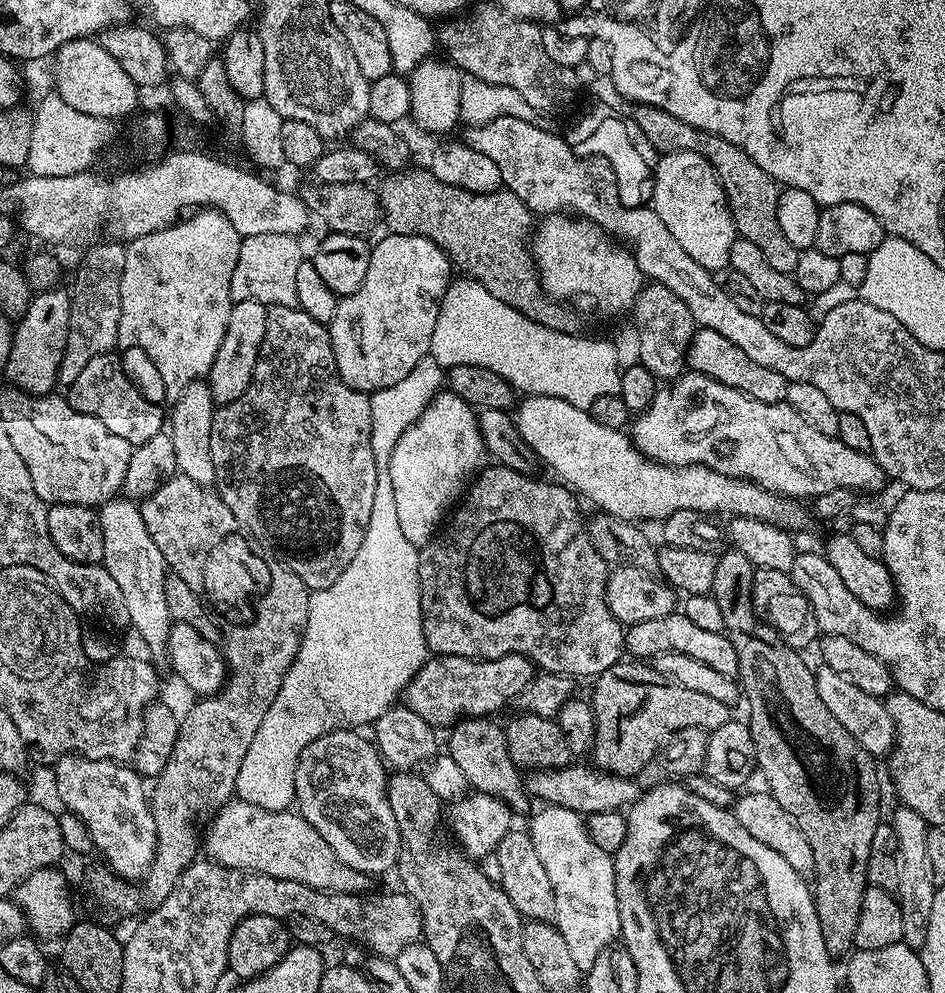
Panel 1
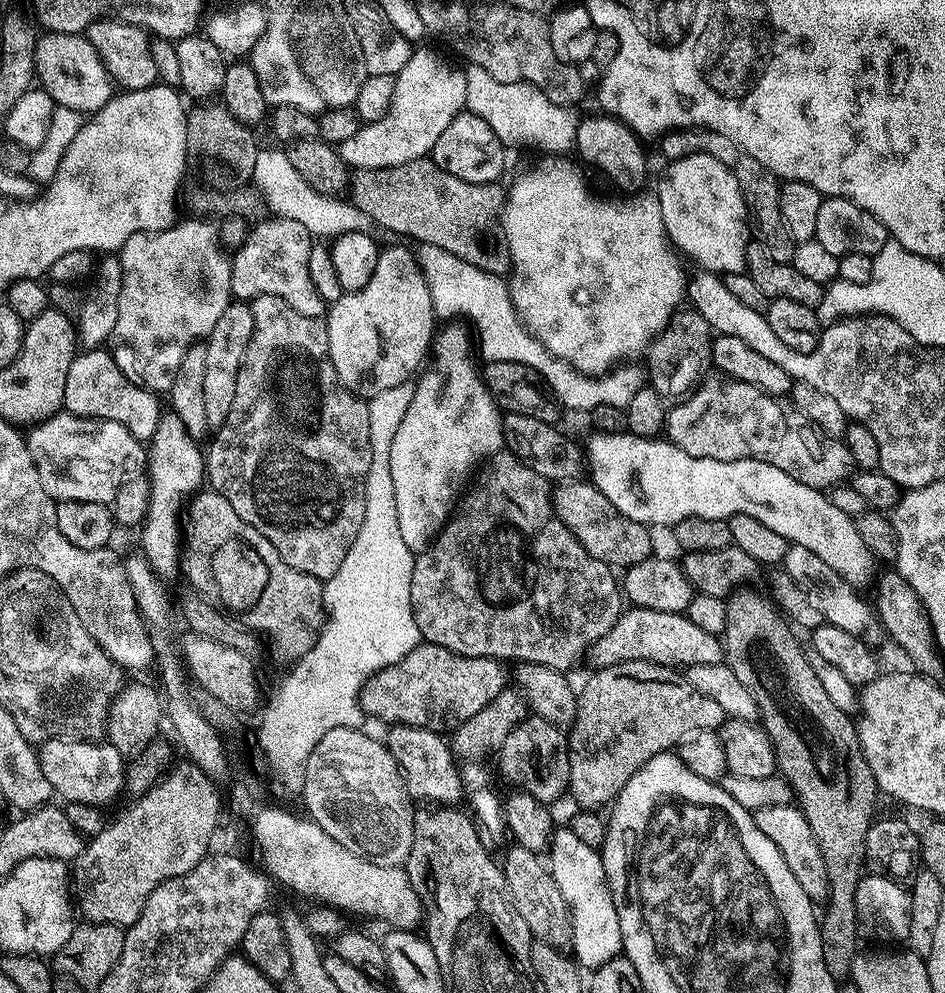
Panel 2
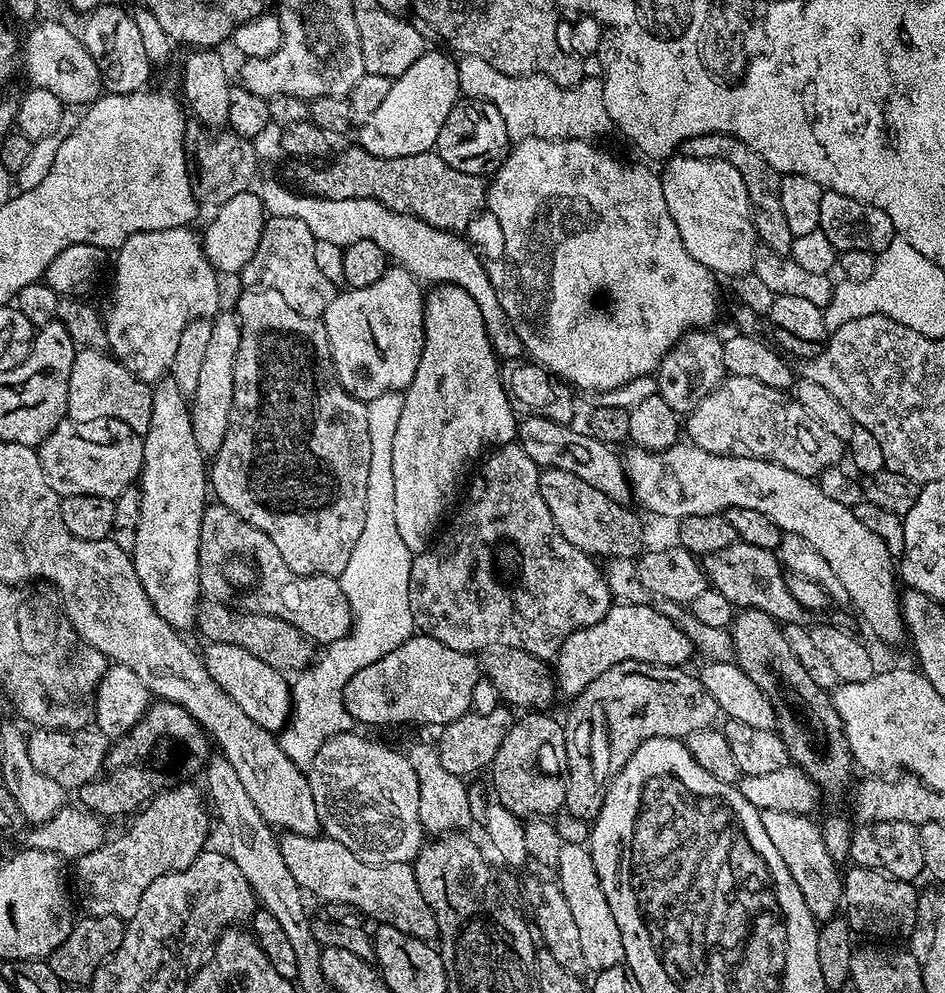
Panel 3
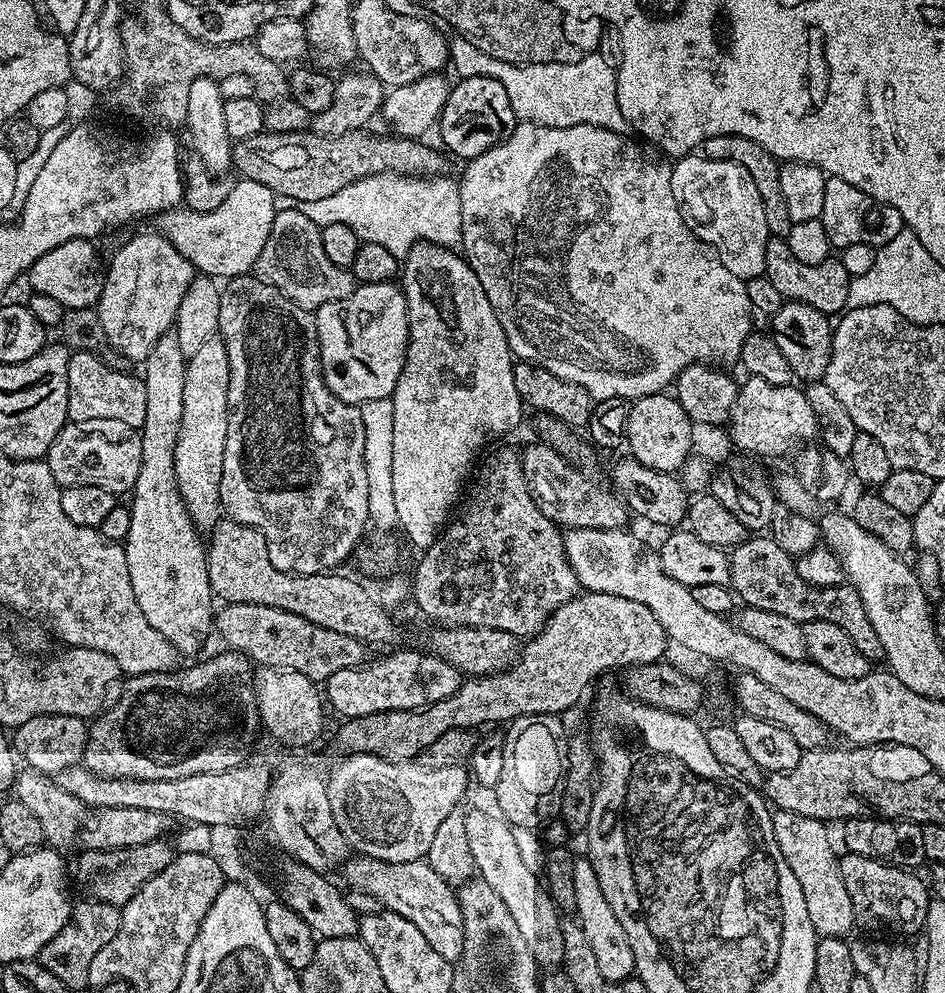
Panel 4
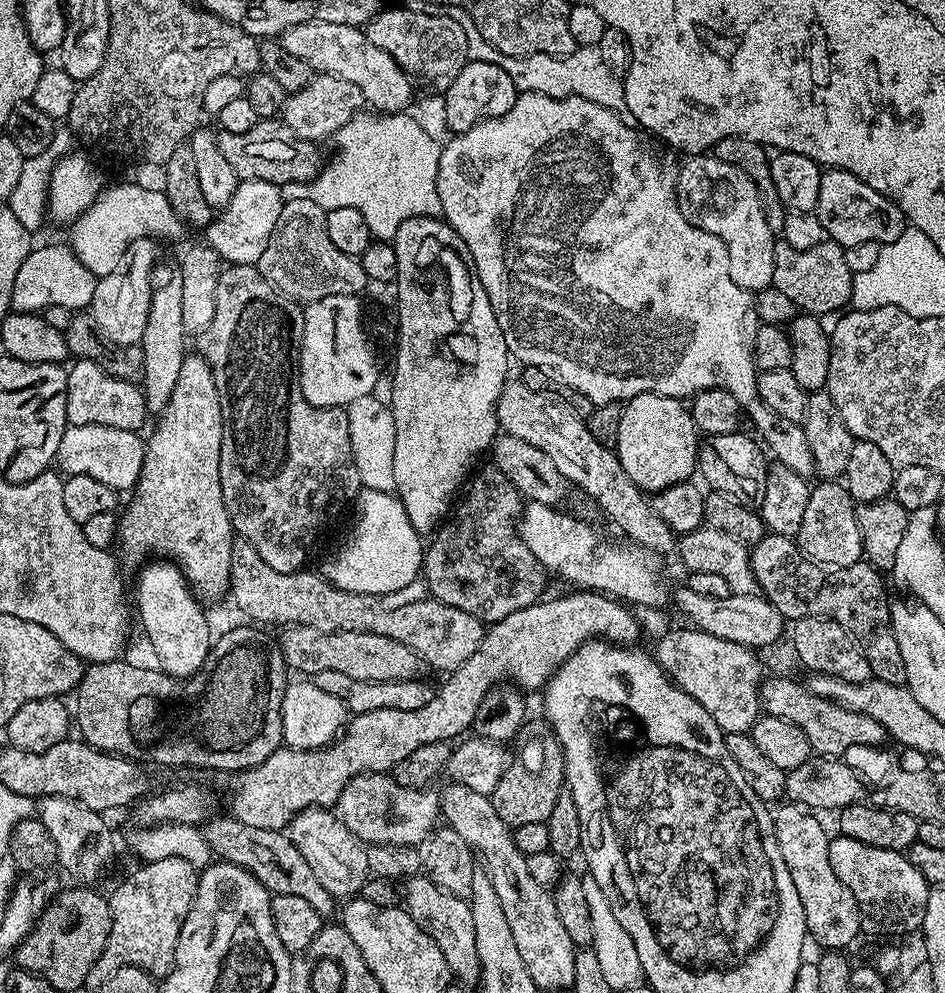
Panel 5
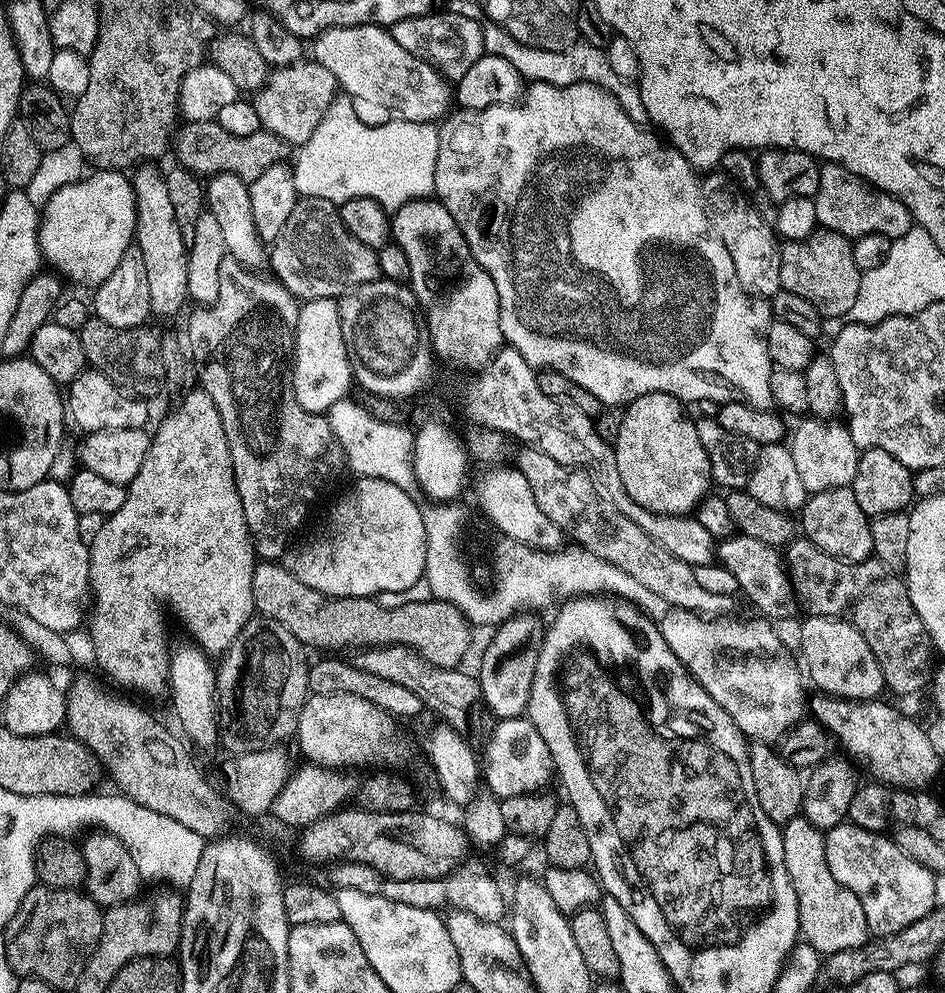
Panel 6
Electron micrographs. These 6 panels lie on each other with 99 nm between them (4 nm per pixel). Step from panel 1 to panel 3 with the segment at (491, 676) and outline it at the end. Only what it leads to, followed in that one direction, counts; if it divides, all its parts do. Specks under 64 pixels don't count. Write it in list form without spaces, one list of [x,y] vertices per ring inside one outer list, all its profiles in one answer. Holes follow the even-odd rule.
[[[413,634],[402,646],[398,646],[390,654],[386,654],[378,664],[371,664],[344,687],[344,705],[353,721],[360,724],[436,724],[443,726],[462,718],[473,707],[472,699],[476,696],[476,683],[482,680],[482,664],[475,655],[450,650],[450,646],[442,646],[442,642],[432,640],[423,634]],[[376,676],[388,676],[387,688]]]

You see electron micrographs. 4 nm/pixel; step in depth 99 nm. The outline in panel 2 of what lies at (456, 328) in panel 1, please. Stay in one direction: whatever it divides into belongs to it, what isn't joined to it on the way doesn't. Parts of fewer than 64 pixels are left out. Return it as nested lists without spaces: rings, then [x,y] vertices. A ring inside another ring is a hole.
[[[429,244],[423,245],[419,249],[418,259],[424,271],[424,277],[427,278],[428,289],[432,295],[432,311],[436,313],[437,317],[441,321],[444,321],[452,320],[455,316],[465,316],[472,323],[473,330],[476,331],[474,340],[478,345],[478,356],[481,361],[522,362],[522,366],[530,366],[530,370],[534,370],[540,375],[540,379],[546,385],[547,391],[565,409],[567,409],[566,407],[577,408],[578,411],[584,412],[584,414],[591,413],[594,406],[602,406],[603,404],[625,409],[630,402],[630,398],[634,398],[634,394],[640,388],[645,387],[646,372],[641,365],[639,368],[636,364],[625,363],[623,366],[613,367],[611,370],[599,376],[585,376],[584,373],[580,372],[572,364],[568,364],[561,357],[552,354],[544,343],[534,333],[529,332],[527,326],[520,320],[520,315],[516,312],[516,307],[512,305],[512,293],[509,285],[505,281],[503,284],[500,281],[503,279],[499,275],[493,272],[486,272],[470,262],[466,262],[446,250],[442,250],[438,246],[430,246]]]

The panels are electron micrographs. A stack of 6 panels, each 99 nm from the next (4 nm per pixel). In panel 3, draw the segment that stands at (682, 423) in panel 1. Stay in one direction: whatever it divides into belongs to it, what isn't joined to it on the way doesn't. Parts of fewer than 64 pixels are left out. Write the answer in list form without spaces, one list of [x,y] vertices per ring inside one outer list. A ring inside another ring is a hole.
[[[725,375],[721,382],[694,410],[686,416],[686,436],[696,447],[710,454],[719,456],[741,456],[742,458],[758,458],[769,460],[778,466],[786,466],[786,470],[794,470],[794,474],[802,474],[819,478],[828,468],[835,468],[846,456],[845,441],[834,438],[830,430],[825,430],[815,418],[810,418],[806,410],[796,401],[795,395],[785,389],[766,386],[755,378],[738,378]]]

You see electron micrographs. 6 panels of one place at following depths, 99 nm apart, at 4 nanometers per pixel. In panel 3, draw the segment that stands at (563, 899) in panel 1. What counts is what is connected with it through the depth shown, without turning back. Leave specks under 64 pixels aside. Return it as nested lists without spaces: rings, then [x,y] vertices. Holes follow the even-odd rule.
[[[565,844],[559,854],[559,860],[554,865],[557,872],[558,883],[566,903],[570,905],[570,911],[574,917],[574,923],[578,925],[578,934],[582,941],[582,954],[586,957],[588,972],[595,974],[602,970],[610,970],[610,966],[624,964],[624,947],[622,946],[622,934],[618,934],[618,922],[614,922],[614,914],[610,914],[610,902],[606,902],[606,894],[602,894],[602,886],[598,874],[594,870],[591,851],[583,844]]]

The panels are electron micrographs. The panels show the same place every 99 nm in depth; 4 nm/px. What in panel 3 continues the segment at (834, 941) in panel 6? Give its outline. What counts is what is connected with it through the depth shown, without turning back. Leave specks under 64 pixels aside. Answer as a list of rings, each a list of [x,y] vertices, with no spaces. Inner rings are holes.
[[[766,810],[760,817],[766,834],[770,834],[770,842],[774,842],[782,862],[786,862],[786,870],[790,870],[790,878],[798,882],[798,890],[802,890],[802,898],[806,898],[806,910],[810,910],[818,922],[833,919],[842,908],[844,882],[841,869],[836,869],[838,861],[826,850],[820,824],[812,821],[811,815],[786,814],[786,810]]]

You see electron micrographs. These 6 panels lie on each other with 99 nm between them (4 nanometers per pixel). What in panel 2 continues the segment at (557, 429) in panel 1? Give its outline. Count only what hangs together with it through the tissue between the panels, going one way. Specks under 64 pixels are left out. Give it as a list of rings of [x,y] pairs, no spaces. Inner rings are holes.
[[[625,430],[592,434],[588,440],[588,454],[586,450],[586,468],[592,471],[591,484],[602,490],[602,494],[606,494],[614,507],[626,514],[626,518],[639,524],[675,526],[687,516],[728,520],[734,514],[750,514],[750,518],[758,518],[758,522],[763,522],[769,530],[782,534],[789,544],[814,550],[814,554],[818,554],[818,558],[822,558],[830,570],[837,572],[853,586],[860,585],[865,572],[874,564],[870,550],[866,550],[866,542],[862,542],[858,535],[855,519],[849,513],[838,510],[831,495],[798,482],[798,478],[786,474],[786,470],[778,470],[778,466],[770,466],[770,462],[698,458],[686,454],[686,450],[667,438],[634,436]]]

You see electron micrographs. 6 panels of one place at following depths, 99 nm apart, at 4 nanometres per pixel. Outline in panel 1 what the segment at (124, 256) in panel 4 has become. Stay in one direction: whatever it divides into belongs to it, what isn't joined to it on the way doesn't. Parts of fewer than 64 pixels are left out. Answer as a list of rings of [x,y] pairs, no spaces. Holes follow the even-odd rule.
[[[200,210],[168,228],[127,241],[126,270],[122,270],[122,314],[118,318],[116,343],[121,349],[137,348],[148,355],[169,401],[178,399],[190,382],[204,380],[210,366],[214,366],[214,354],[222,346],[222,334],[226,334],[226,322],[234,303],[230,278],[234,278],[234,266],[238,266],[241,239],[238,230],[230,226],[221,212]]]

